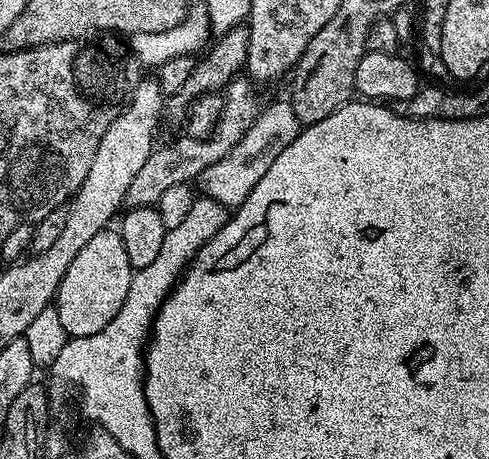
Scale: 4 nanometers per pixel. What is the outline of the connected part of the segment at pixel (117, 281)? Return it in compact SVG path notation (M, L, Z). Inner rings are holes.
M104 229L82 246L81 253L66 270L54 301L60 322L69 337L96 334L118 314L126 300L133 271L117 229Z

